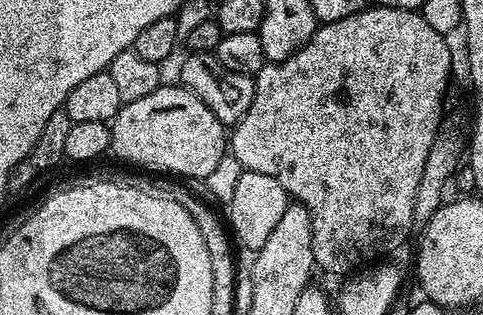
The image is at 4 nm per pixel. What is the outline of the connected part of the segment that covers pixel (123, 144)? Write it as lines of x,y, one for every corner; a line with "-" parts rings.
160,84
149,96
141,100
124,102
117,116
112,118
111,149
123,162
156,170
159,174
176,174
179,178
199,178
205,180
217,163
229,150
229,134
201,104
201,100
182,84
167,86

